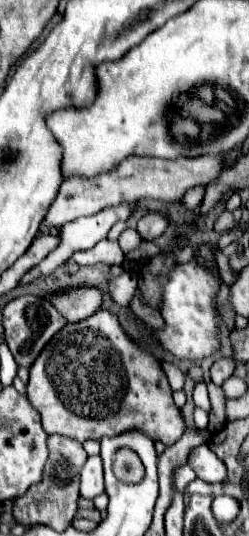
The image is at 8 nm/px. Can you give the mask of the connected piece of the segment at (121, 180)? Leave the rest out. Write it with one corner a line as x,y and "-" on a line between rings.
128,157
124,159
116,171
98,175
94,179
70,177
60,185
60,191
46,213
46,225
64,225
78,217
96,215
106,207
114,207
120,203
134,203
140,199
156,199
156,201
178,201
186,189
192,185
208,185
218,173
224,169
220,157
180,157
180,159
156,159
156,157

